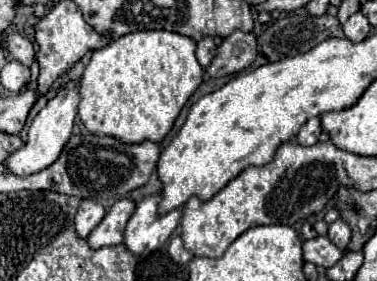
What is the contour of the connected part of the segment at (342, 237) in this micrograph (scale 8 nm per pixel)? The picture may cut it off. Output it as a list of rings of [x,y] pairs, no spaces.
[[[344,219],[334,221],[334,223],[330,225],[330,229],[328,229],[328,239],[330,239],[336,247],[340,247],[342,251],[346,251],[348,243],[350,243],[350,237],[352,237],[350,225],[348,225]]]

